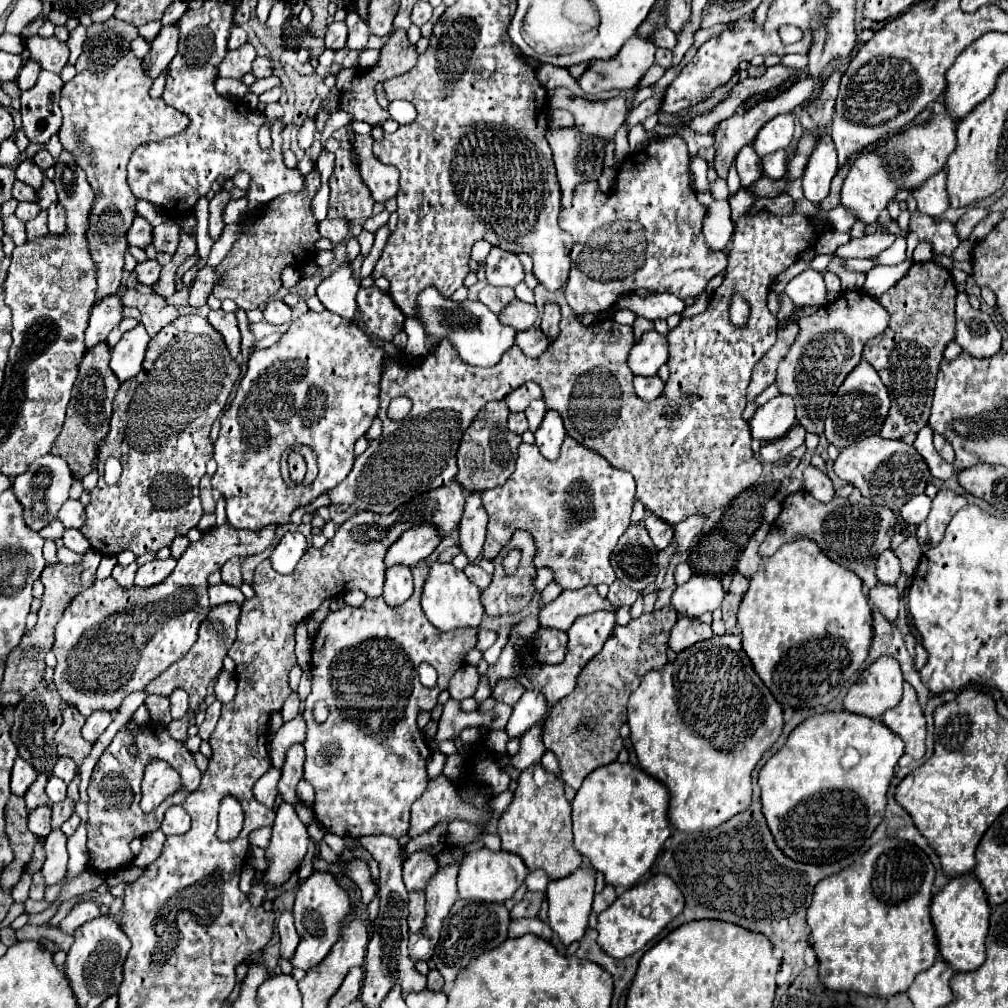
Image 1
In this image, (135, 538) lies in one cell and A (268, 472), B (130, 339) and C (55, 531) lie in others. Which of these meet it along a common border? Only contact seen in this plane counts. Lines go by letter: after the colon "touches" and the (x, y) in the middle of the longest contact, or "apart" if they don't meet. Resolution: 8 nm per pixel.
A: touches (227, 405)
B: touches (141, 365)
C: apart

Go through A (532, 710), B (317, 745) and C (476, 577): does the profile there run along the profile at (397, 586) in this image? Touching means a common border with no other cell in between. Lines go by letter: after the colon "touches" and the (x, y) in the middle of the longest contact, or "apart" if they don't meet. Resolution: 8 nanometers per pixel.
A: apart
B: touches (408, 598)
C: apart

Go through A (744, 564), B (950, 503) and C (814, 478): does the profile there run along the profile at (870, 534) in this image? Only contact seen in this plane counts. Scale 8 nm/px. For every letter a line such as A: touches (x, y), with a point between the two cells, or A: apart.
A: touches (758, 552)
B: apart
C: touches (816, 498)

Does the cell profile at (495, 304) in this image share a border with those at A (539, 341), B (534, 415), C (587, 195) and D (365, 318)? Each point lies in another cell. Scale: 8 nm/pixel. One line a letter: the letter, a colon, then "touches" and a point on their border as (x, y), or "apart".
A: apart
B: apart
C: apart
D: apart

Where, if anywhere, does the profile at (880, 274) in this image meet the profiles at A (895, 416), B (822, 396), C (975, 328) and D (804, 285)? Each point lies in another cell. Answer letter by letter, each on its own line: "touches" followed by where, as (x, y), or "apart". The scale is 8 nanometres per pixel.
A: touches (896, 282)
B: touches (868, 294)
C: apart
D: apart

